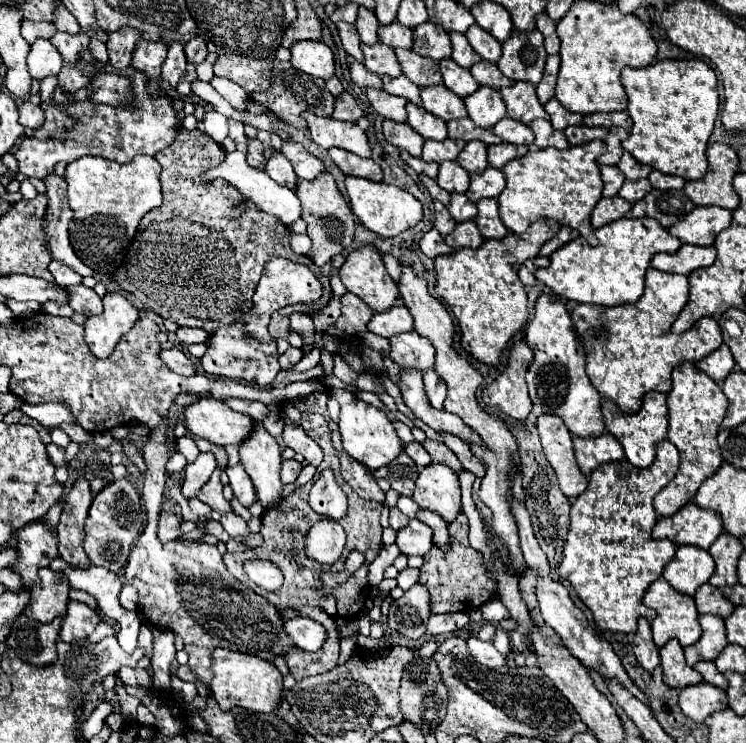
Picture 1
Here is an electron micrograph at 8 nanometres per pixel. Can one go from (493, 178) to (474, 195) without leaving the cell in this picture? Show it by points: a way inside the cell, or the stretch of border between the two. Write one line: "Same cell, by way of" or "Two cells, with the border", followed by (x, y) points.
Same cell, by way of (493, 189)

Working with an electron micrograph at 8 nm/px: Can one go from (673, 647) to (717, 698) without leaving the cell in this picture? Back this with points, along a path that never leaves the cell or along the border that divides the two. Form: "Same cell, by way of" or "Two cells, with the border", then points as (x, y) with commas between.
Two cells, with the border (679, 691), (681, 689), (690, 687), (691, 685), (698, 685), (699, 683), (702, 683), (704, 680)

